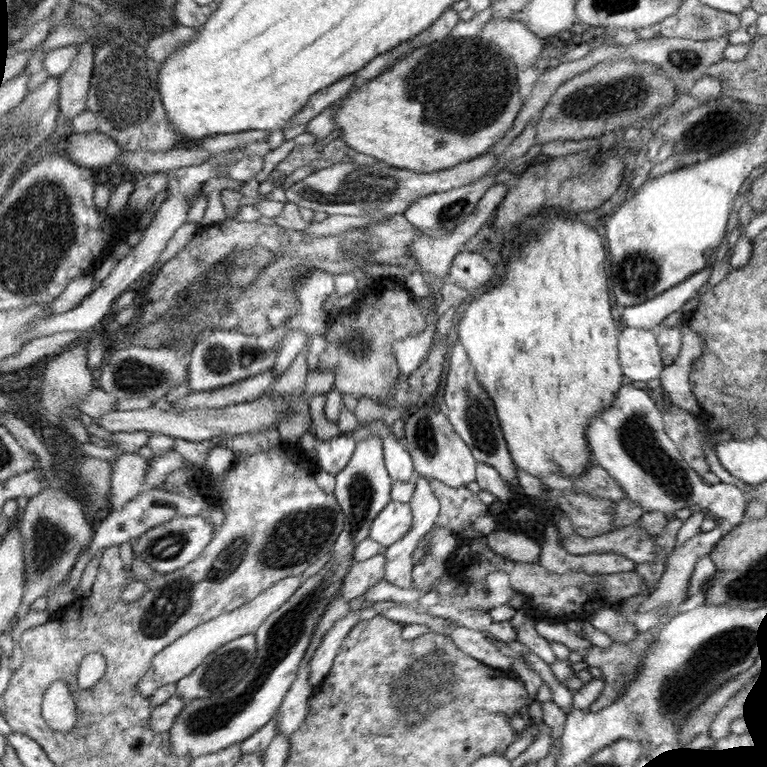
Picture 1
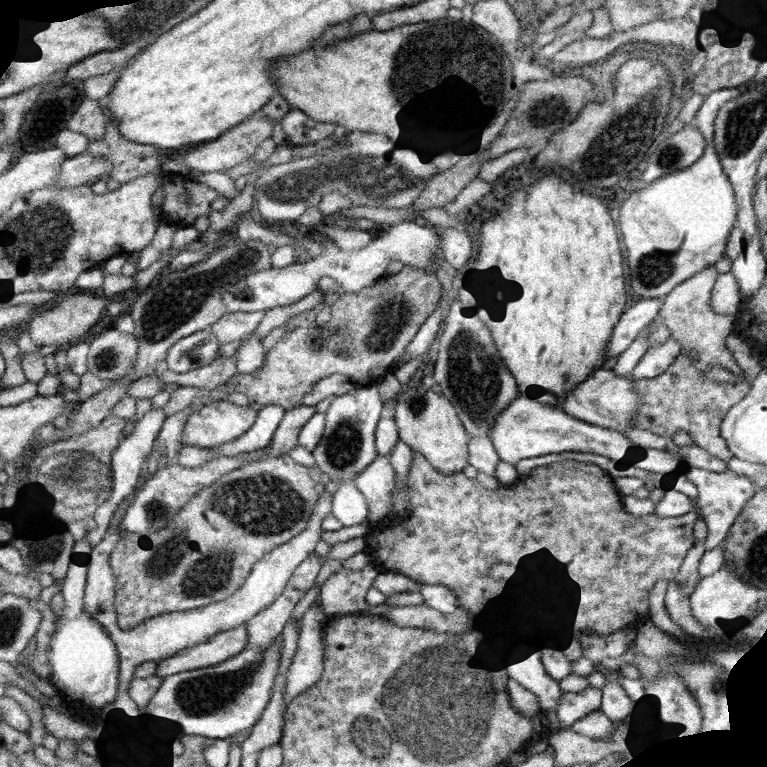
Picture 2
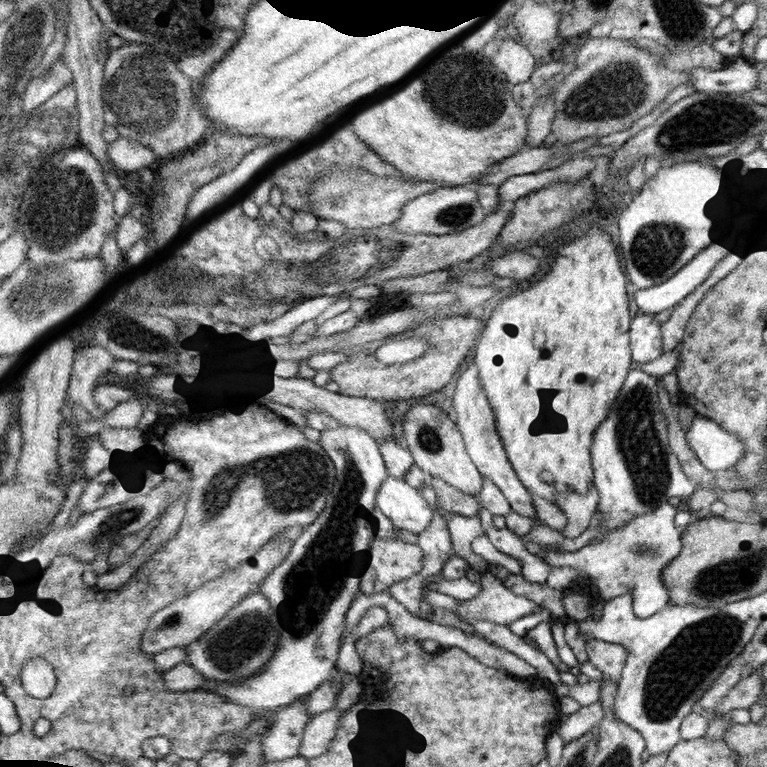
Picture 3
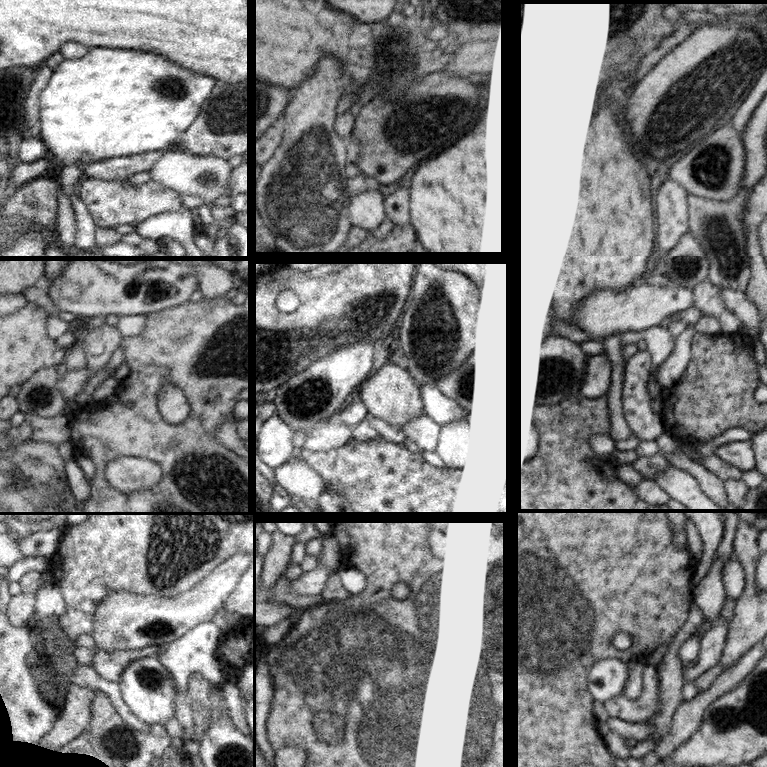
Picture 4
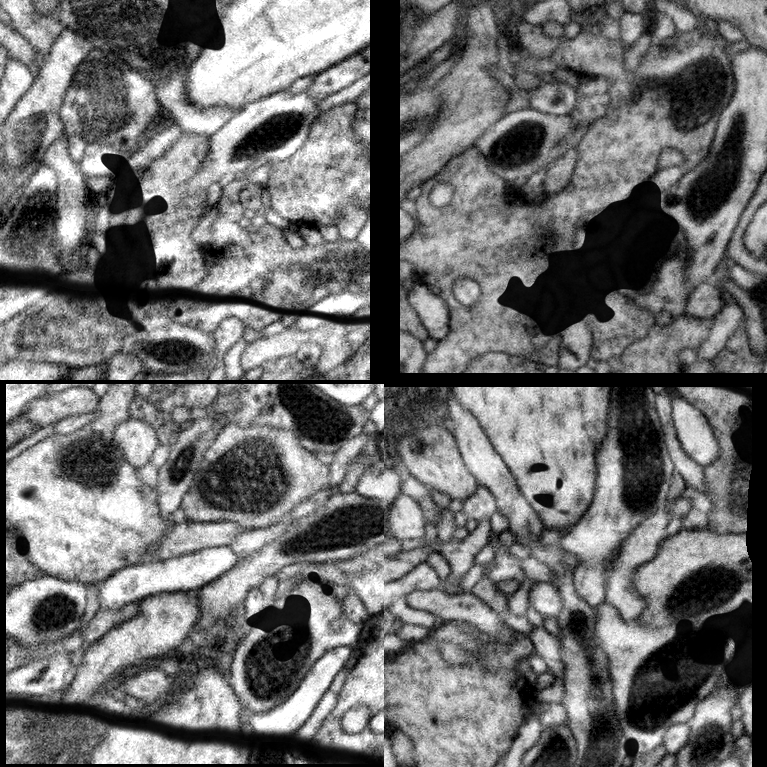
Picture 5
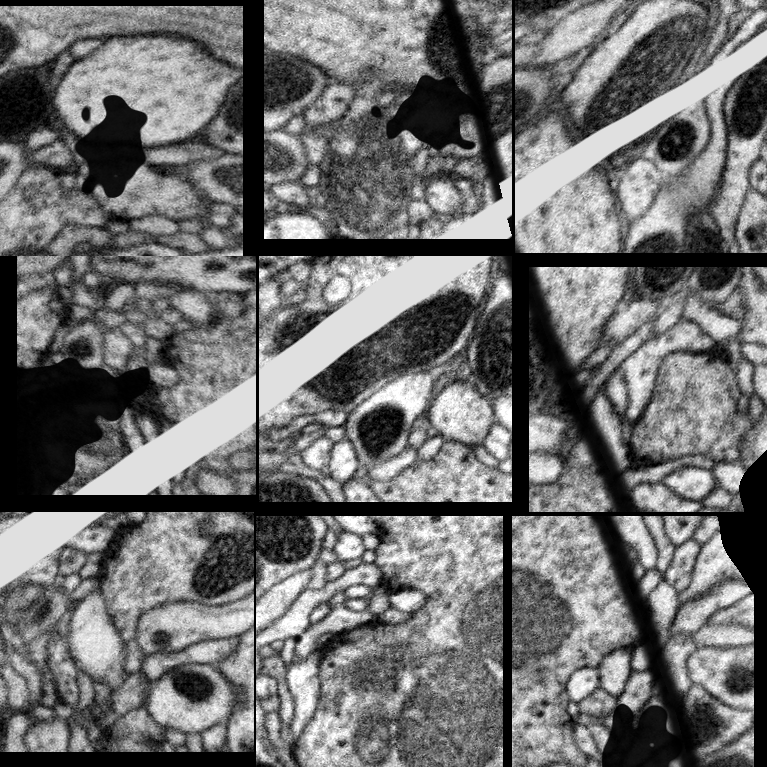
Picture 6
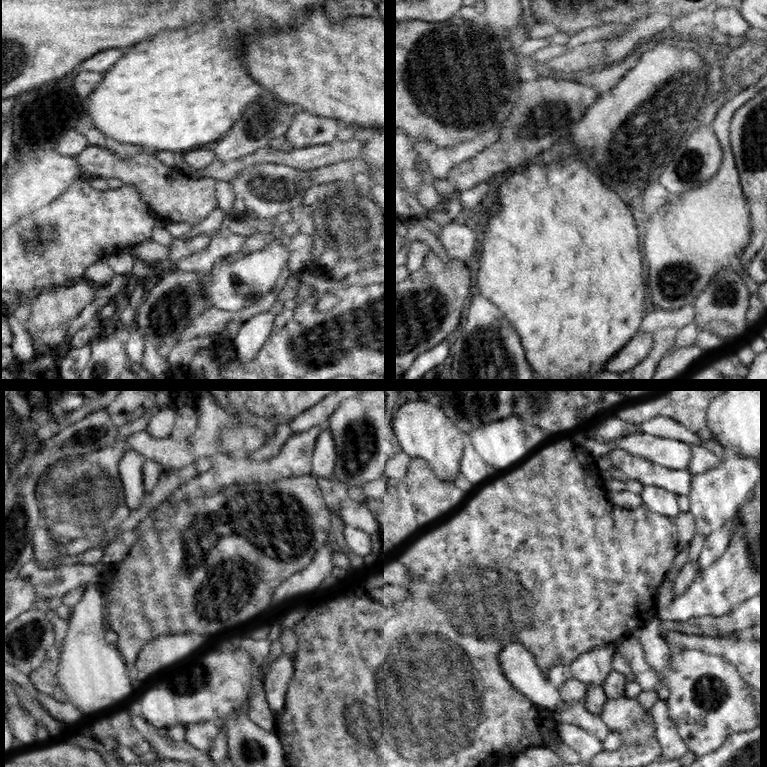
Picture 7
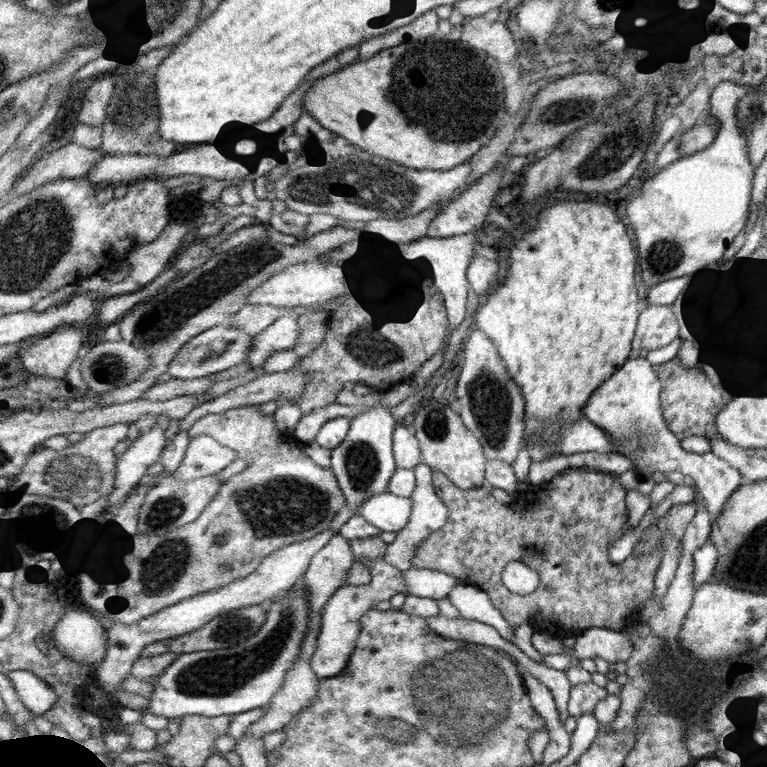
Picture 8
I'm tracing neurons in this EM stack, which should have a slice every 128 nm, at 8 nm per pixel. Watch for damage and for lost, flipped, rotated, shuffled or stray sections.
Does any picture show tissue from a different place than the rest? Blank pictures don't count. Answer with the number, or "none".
none

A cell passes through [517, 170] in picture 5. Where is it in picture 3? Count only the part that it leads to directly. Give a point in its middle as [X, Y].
[92, 535]

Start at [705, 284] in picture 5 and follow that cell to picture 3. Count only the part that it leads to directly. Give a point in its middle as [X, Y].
[283, 739]

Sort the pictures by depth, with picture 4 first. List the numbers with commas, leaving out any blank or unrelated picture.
4, 6, 7, 2, 8, 1, 3, 5

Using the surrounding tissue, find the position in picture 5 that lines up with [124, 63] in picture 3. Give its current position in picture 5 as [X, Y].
[87, 72]

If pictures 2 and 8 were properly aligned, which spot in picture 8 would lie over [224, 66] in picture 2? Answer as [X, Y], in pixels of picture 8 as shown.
[232, 71]

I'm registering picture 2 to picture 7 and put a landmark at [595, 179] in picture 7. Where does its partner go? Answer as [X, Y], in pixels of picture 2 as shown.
[577, 173]

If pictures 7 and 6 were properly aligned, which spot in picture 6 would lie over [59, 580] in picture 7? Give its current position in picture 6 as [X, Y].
[71, 557]

